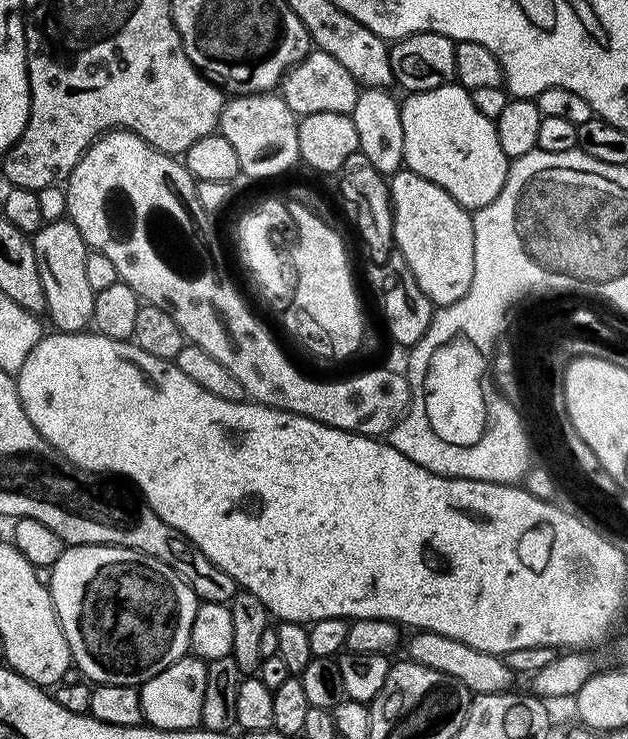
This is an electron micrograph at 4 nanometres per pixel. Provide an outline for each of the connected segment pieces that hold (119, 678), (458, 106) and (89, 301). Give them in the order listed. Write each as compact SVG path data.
M74 544L65 547L58 562L52 564L46 583L75 671L92 680L93 685L137 687L154 674L162 674L166 666L178 662L189 651L198 597L173 568L158 558L113 544Z
M459 82L403 97L402 138L407 171L418 174L446 190L450 198L469 210L494 202L508 177L508 156L502 154L496 125L486 114L478 114L469 89Z
M65 218L63 220L49 220L31 237L36 255L36 269L40 272L40 281L44 290L44 305L46 316L52 319L52 328L57 332L82 332L92 323L94 314L95 292L86 279L86 258L90 251L88 244L82 238L78 226Z

